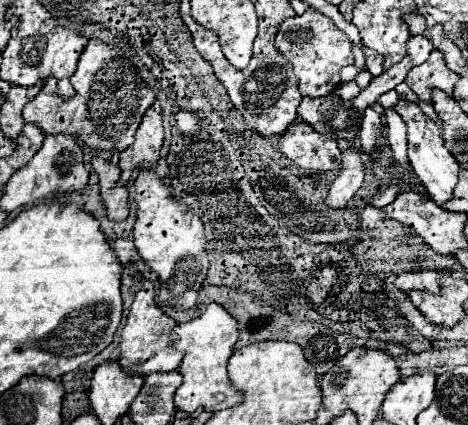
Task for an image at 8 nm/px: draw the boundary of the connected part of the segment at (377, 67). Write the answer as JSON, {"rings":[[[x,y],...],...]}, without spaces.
{"rings":[[[364,47],[364,53],[366,53],[366,67],[368,67],[368,71],[374,77],[378,77],[384,71],[384,67],[382,67],[382,55],[378,55],[376,51],[370,51],[368,47]]]}

